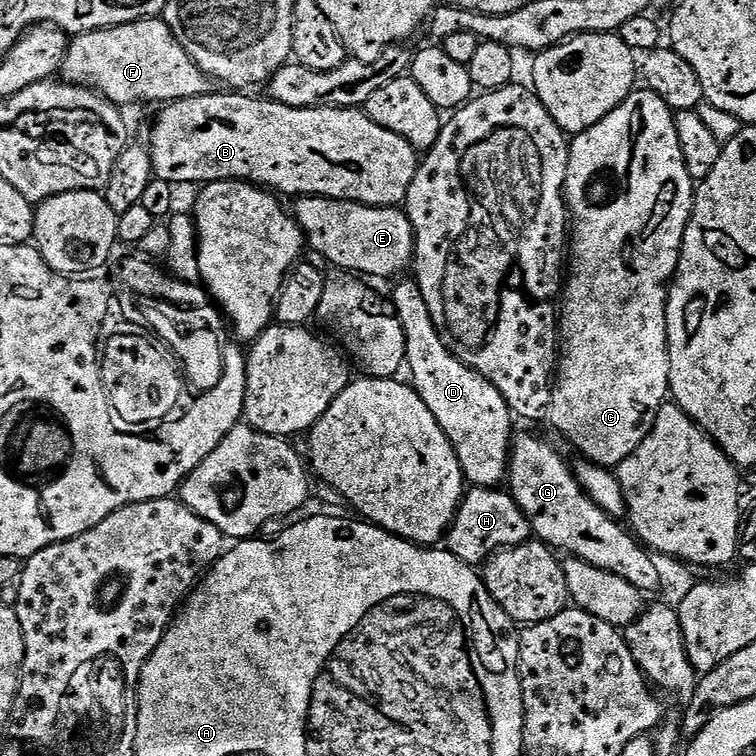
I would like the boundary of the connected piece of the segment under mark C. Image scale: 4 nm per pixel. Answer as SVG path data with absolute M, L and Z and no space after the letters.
M633 90L606 118L598 121L593 128L587 128L571 141L568 149L568 177L564 179L566 208L570 213L570 267L566 272L566 283L562 288L562 303L558 308L558 332L562 337L562 355L558 360L558 371L554 376L552 407L568 423L564 436L580 451L585 460L603 464L615 469L623 460L630 458L634 450L646 438L660 409L670 396L668 387L668 289L676 274L680 261L680 247L684 241L684 231L692 216L694 181L686 170L682 150L678 146L678 130L672 109L658 98L658 94L647 90Z

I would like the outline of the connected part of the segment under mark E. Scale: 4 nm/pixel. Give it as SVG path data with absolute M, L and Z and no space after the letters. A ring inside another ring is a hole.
M301 196L299 197L299 199L295 201L295 204L296 204L296 208L294 207L294 215L296 217L296 222L297 224L300 225L301 228L303 228L304 235L306 237L307 243L310 245L311 251L313 248L313 250L316 251L318 255L325 256L325 258L328 259L330 263L337 264L338 267L344 268L340 270L343 270L345 273L359 274L361 277L364 277L364 278L367 278L366 276L396 276L396 275L397 275L396 277L399 277L401 274L404 274L404 273L399 274L399 272L404 272L407 270L407 268L409 271L409 269L413 267L414 253L416 250L416 235L413 234L412 232L412 223L410 222L410 218L408 217L407 211L401 210L399 207L396 207L396 206L393 206L391 208L371 208L371 206L368 204L355 204L354 202L350 202L349 200L327 200L325 196Z

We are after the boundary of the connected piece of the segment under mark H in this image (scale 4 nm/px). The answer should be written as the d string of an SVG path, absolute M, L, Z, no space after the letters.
M469 487L456 512L456 519L448 530L446 548L463 564L480 566L491 560L497 552L528 543L532 535L532 523L507 491Z

